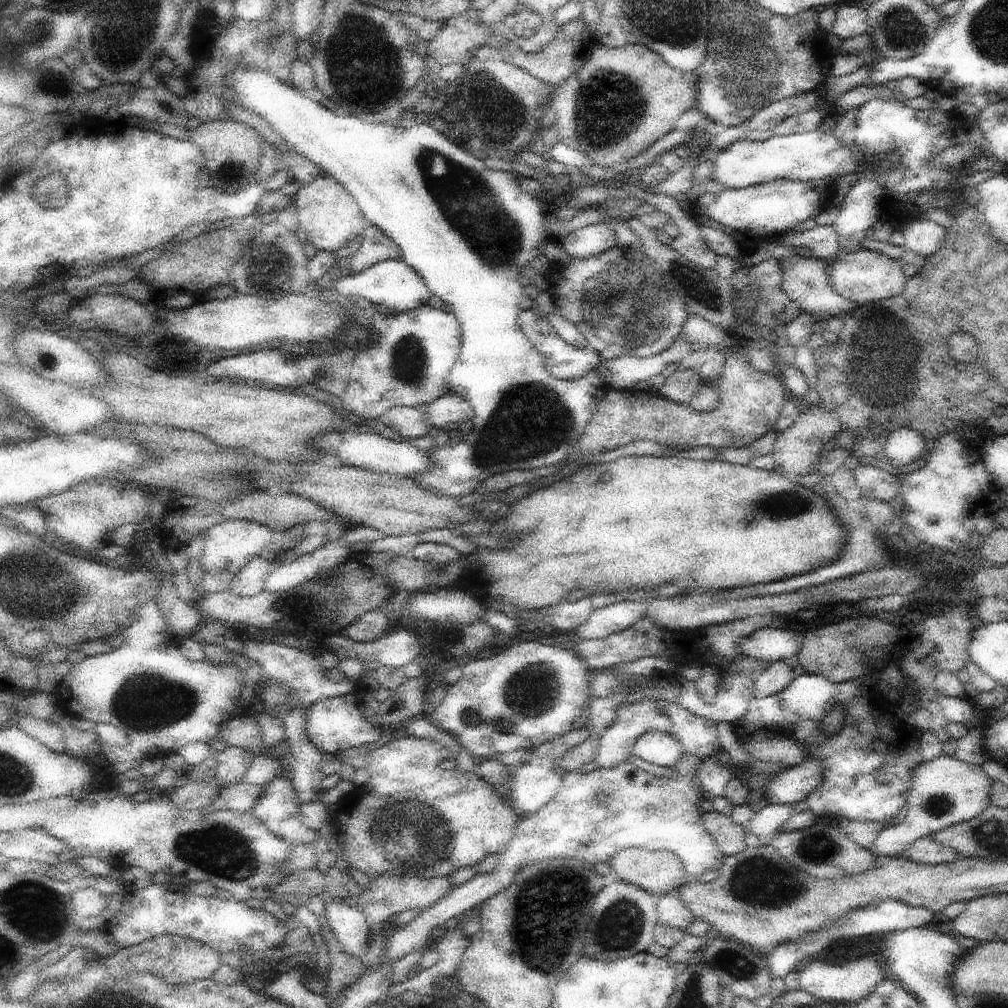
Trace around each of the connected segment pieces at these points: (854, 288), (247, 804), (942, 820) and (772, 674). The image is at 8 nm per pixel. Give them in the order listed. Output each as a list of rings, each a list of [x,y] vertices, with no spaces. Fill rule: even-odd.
[[[867,249],[847,251],[837,257],[829,266],[829,274],[831,288],[839,296],[849,299],[858,306],[880,302],[900,295],[908,280],[898,260],[889,258],[882,252]]]
[[[245,781],[224,787],[214,803],[202,809],[205,813],[220,810],[232,810],[253,813],[258,800],[264,795],[266,787],[257,786]]]
[[[940,756],[931,762],[914,766],[914,777],[907,795],[908,814],[903,822],[886,827],[874,842],[871,852],[876,857],[896,857],[907,852],[920,838],[934,835],[948,826],[978,817],[991,804],[994,780],[981,768],[955,757]]]
[[[786,661],[772,662],[755,681],[755,698],[764,699],[781,694],[794,680],[792,670]]]

